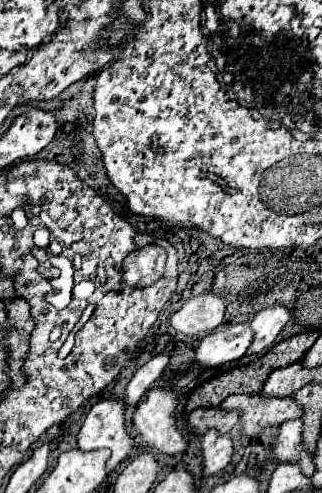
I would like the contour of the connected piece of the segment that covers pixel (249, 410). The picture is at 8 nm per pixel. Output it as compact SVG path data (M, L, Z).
M230 395L218 409L222 411L240 411L240 433L254 439L272 425L282 425L286 421L298 419L302 409L292 401L292 397L264 397L264 395Z

